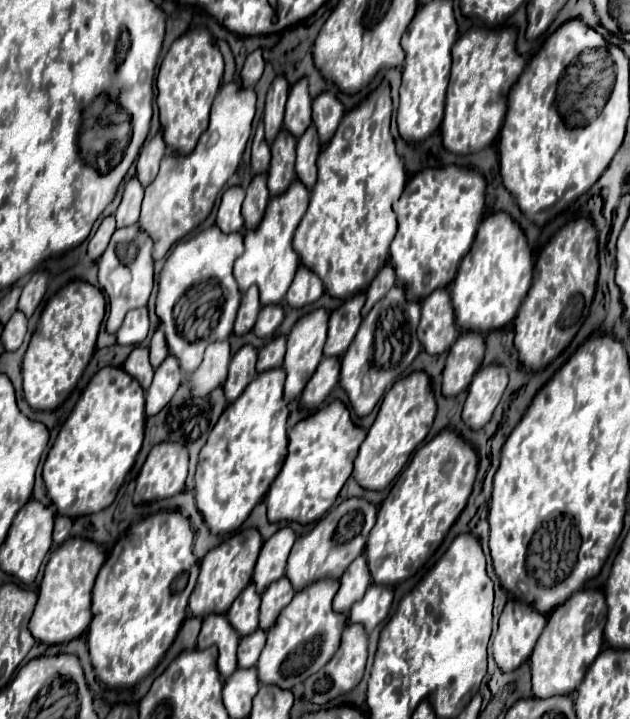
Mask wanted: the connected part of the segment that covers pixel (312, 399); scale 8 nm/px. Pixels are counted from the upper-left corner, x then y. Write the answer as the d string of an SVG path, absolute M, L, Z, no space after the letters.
M324 357L320 361L316 373L312 375L312 379L308 381L308 385L302 391L300 407L308 409L308 411L318 409L326 401L326 397L330 395L334 385L338 383L338 375L340 375L340 359Z

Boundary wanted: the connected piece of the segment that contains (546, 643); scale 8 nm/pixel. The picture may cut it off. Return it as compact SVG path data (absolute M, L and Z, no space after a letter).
M584 589L574 593L566 603L562 603L548 615L548 625L530 657L534 697L546 699L554 695L570 695L578 689L586 669L594 663L602 649L604 621L606 599L596 589Z

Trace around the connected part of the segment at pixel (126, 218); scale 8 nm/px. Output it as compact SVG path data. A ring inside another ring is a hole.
M136 177L130 179L130 181L126 183L122 203L120 203L118 211L114 213L114 217L116 217L116 221L118 221L118 227L130 227L130 225L138 223L142 197L144 197L144 189L142 189L140 181L138 181Z

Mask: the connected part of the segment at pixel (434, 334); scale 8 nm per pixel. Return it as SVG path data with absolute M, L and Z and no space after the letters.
M436 289L422 301L420 343L428 355L440 355L458 339L460 329L454 323L454 309L446 289Z

